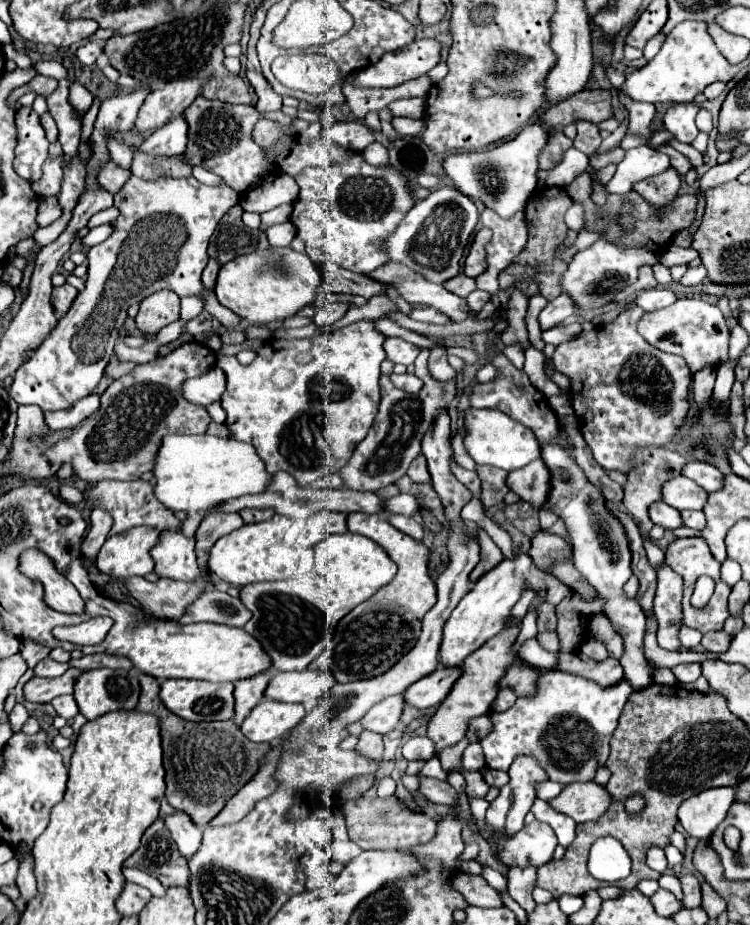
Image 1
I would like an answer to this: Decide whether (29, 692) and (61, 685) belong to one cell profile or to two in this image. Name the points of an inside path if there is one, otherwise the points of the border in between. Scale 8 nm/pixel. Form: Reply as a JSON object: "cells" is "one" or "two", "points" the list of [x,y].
{"cells":"one","points":[[41,689]]}

